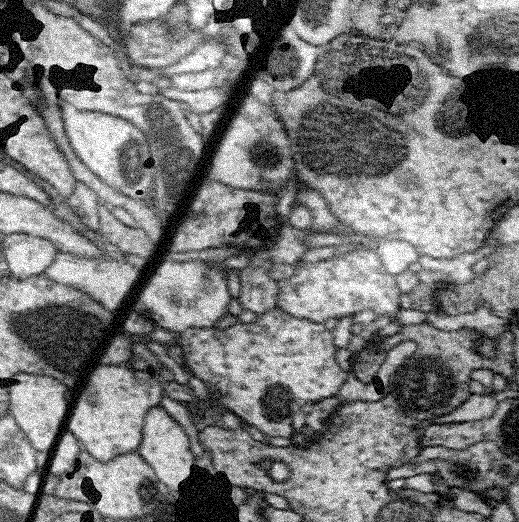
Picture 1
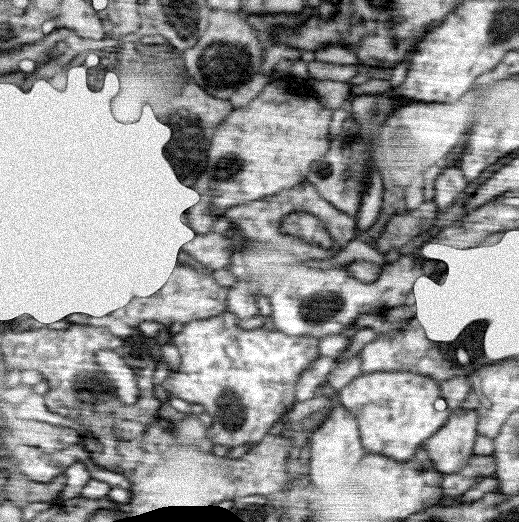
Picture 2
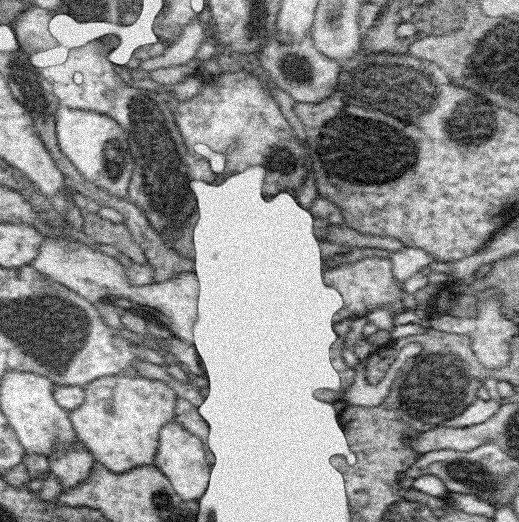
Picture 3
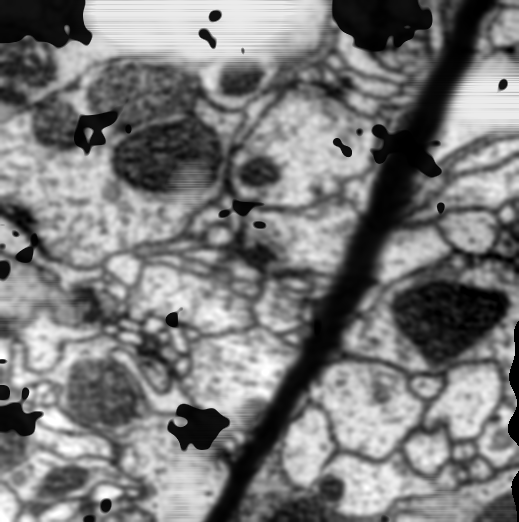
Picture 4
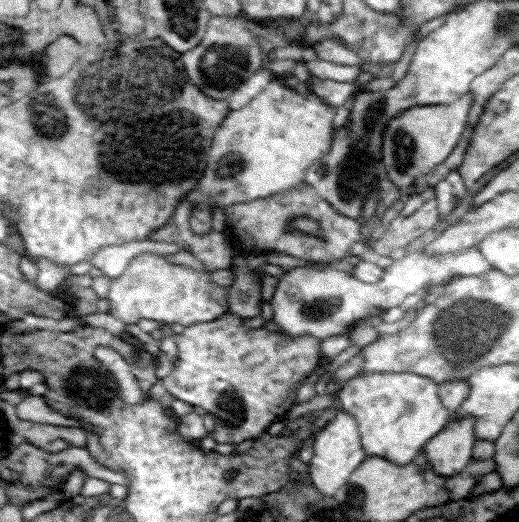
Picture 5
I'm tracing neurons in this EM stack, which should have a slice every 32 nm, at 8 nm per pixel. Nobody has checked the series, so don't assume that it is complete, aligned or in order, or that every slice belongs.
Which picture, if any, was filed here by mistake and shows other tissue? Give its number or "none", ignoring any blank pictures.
none

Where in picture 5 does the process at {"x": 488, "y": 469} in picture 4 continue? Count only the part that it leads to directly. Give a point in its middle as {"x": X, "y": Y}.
{"x": 493, "y": 482}

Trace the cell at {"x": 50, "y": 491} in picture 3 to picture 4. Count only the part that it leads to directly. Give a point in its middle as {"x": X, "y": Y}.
{"x": 447, "y": 481}

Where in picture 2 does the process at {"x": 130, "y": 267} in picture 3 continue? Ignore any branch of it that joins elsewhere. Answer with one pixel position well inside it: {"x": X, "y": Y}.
{"x": 369, "y": 272}

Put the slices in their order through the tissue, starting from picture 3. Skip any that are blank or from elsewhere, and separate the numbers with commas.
3, 4, 1, 5, 2

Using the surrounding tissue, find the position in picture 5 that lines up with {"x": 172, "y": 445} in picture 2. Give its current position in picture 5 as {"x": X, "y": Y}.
{"x": 172, "y": 445}

